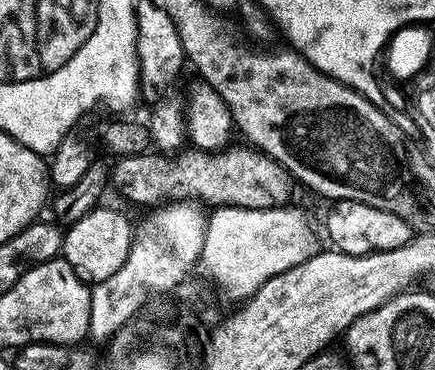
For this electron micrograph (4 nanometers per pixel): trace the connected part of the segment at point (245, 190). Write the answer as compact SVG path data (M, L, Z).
M230 145L218 151L188 147L173 155L147 151L121 156L113 166L111 180L122 196L149 207L189 201L204 201L212 207L240 208L268 208L287 204L292 191L284 186L284 167L263 151L257 151L250 145L243 146Z

